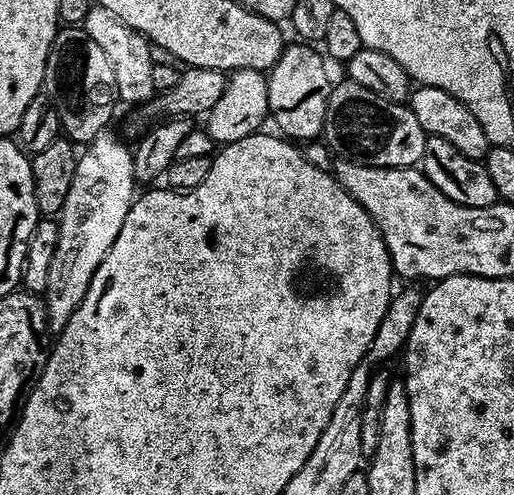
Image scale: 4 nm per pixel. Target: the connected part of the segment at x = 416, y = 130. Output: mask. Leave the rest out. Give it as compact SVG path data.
M342 80L342 84L334 83L330 87L323 133L323 139L334 157L380 168L420 165L426 135L408 103L396 104L394 100L367 90L367 86L359 86L354 80Z

